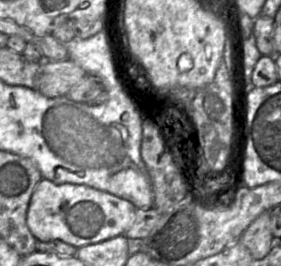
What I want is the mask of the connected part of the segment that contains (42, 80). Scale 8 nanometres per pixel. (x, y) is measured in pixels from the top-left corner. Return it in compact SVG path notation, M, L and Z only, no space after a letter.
M72 60L43 61L36 75L35 89L43 96L66 96L87 73Z

